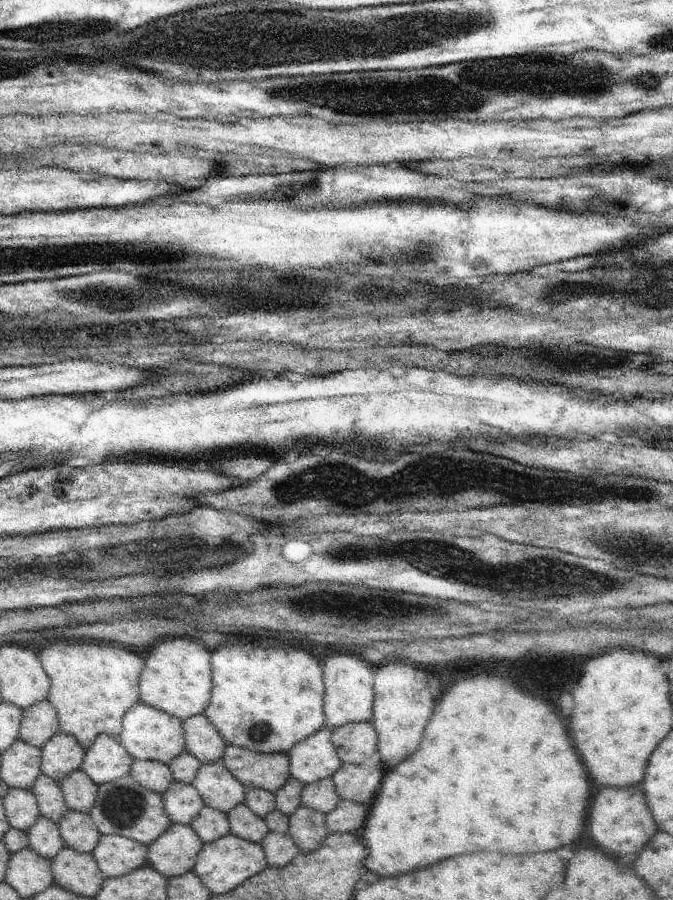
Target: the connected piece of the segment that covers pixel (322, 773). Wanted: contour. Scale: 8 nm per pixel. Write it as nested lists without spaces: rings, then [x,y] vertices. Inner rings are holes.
[[[325,725],[304,740],[296,742],[289,755],[289,776],[304,785],[331,778],[341,767],[340,758],[332,744],[334,728]]]

